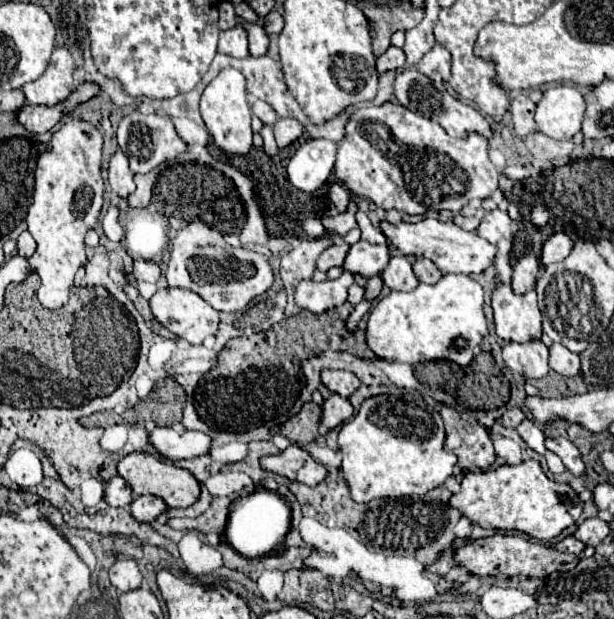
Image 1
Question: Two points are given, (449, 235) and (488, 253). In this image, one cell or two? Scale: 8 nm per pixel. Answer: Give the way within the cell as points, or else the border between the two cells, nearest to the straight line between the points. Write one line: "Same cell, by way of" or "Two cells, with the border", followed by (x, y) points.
Same cell, by way of (469, 241)

